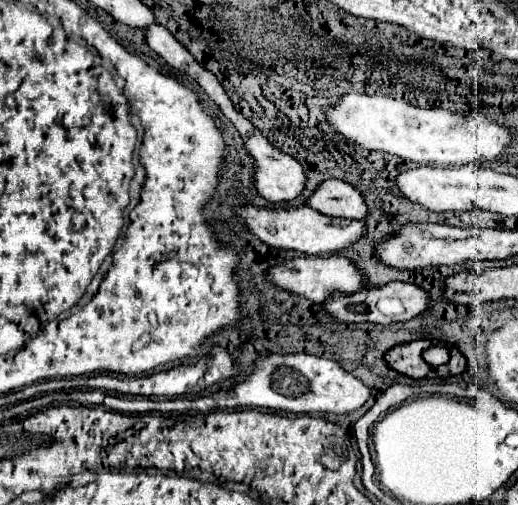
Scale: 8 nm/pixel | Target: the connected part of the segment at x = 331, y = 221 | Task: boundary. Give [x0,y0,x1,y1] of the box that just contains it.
[237,206,367,254]

